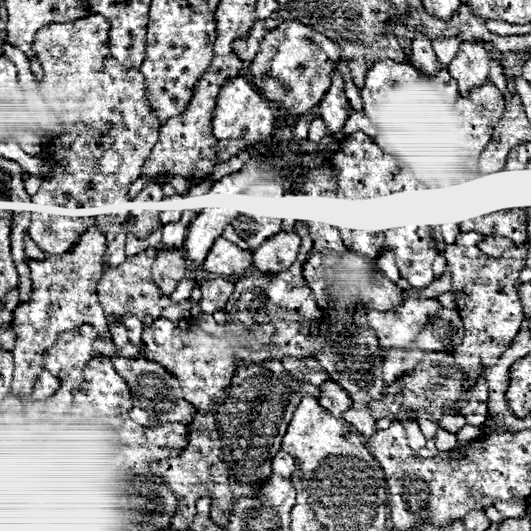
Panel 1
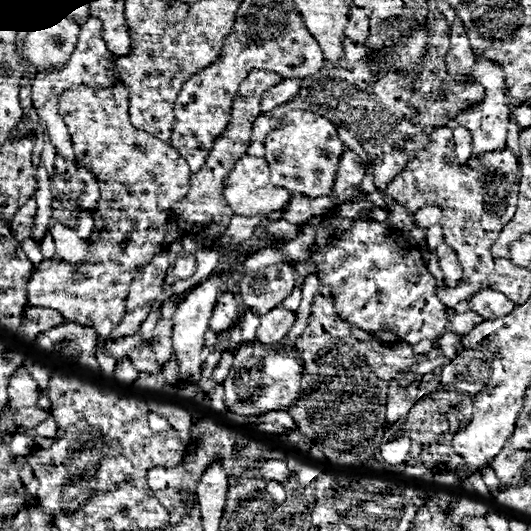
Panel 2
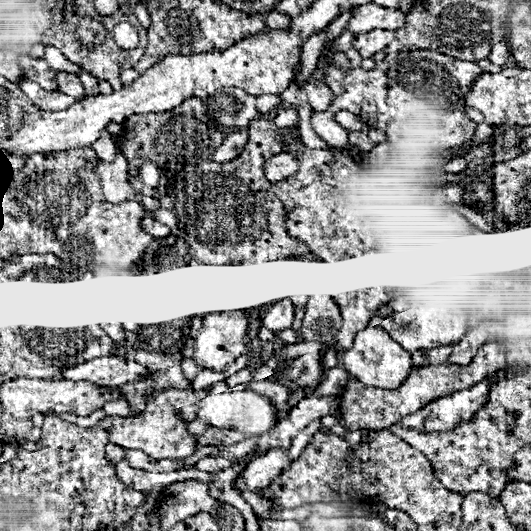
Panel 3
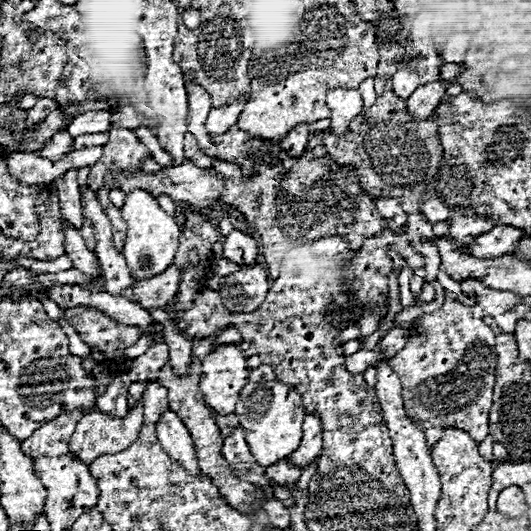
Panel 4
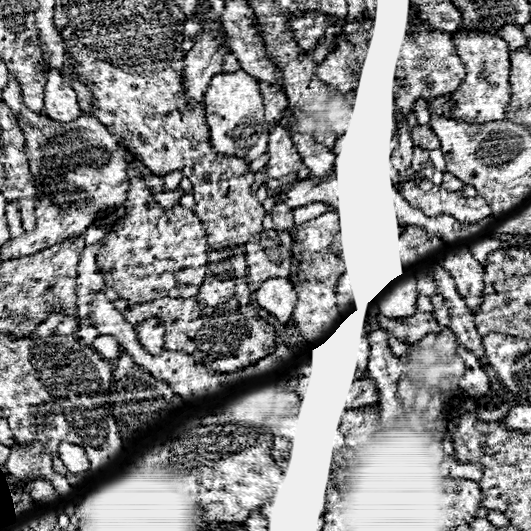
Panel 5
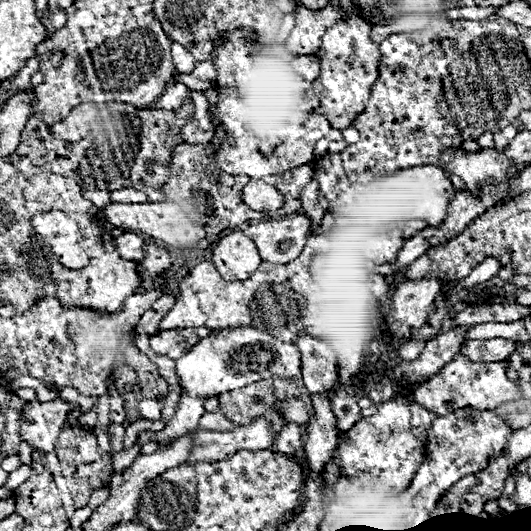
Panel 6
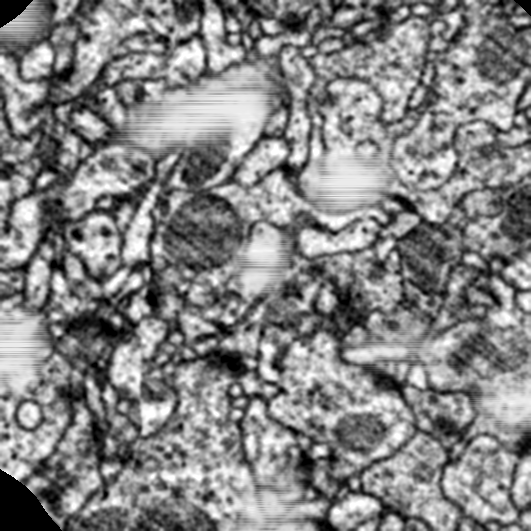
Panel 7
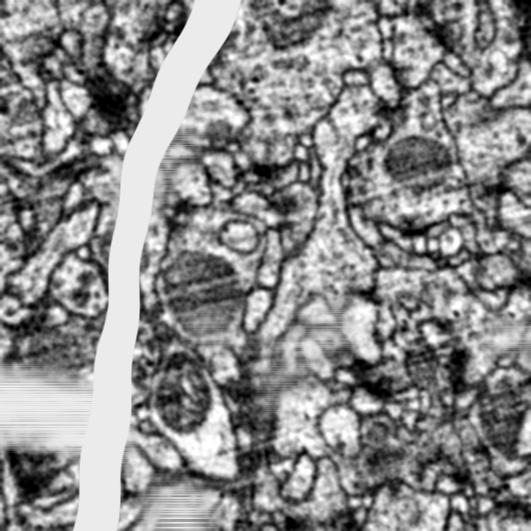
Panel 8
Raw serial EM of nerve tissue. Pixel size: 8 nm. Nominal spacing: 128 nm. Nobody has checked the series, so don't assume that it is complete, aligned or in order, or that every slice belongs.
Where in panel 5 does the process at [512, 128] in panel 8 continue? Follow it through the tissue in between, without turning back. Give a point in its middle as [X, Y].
[26, 290]

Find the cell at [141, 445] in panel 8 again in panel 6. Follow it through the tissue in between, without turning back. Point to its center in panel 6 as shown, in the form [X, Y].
[146, 373]

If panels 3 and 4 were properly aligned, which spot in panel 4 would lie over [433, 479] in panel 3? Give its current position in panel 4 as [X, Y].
[111, 448]

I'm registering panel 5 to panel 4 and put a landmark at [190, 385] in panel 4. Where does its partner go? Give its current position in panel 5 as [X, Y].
[311, 150]

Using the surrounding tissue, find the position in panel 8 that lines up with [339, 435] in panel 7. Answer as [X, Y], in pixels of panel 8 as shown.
[403, 154]

